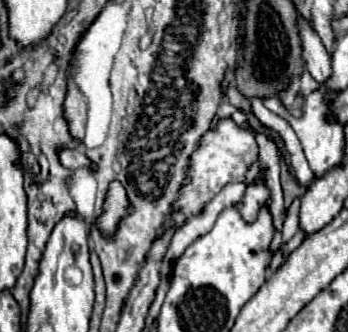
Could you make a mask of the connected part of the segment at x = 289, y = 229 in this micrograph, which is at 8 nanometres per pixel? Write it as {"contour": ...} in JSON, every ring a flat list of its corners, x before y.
{"contour":[[295,198,295,200,291,202,291,206,287,208,287,216,285,216,283,230,281,230,283,246,293,238,293,234,295,234,297,228,299,228,299,202,301,202,301,198]]}

